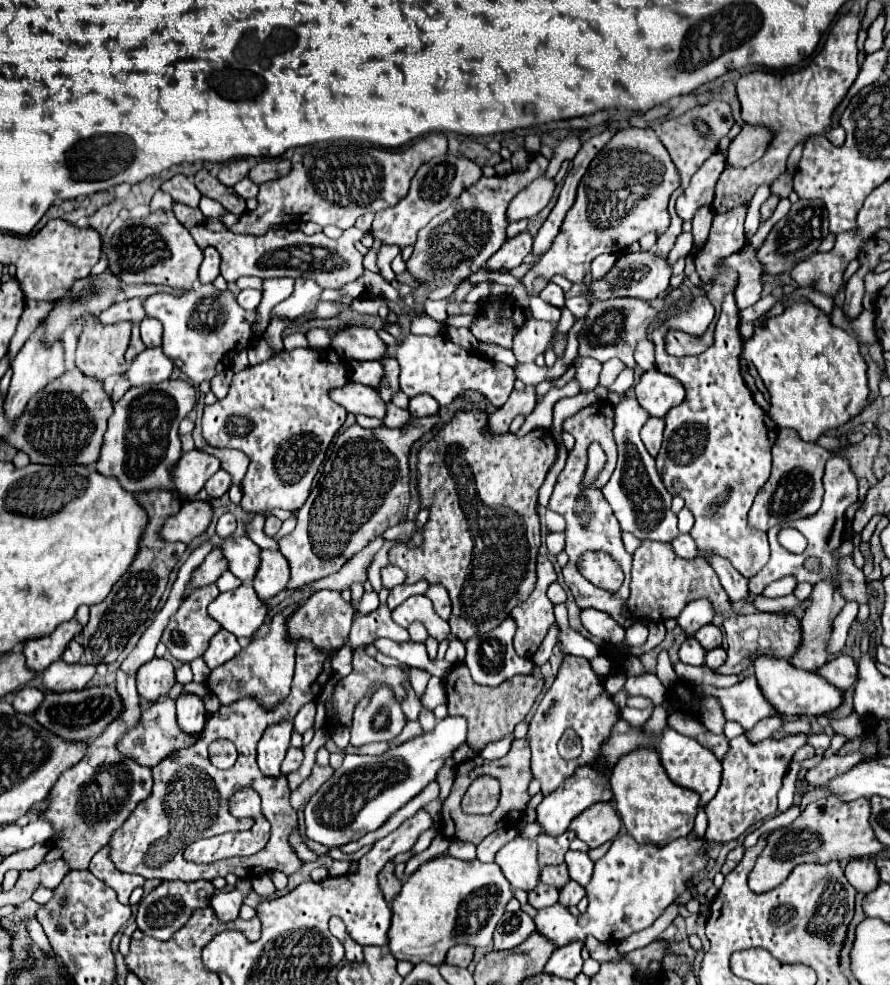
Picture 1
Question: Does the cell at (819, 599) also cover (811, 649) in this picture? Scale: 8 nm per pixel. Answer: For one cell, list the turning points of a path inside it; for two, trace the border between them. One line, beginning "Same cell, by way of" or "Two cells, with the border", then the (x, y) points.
Same cell, by way of (822, 624)

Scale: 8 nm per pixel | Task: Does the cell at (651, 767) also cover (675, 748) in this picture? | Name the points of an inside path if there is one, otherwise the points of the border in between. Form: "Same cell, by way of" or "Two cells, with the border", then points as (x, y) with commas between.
Two cells, with the border (656, 745), (660, 761), (668, 777), (676, 785), (691, 789), (699, 795), (699, 806), (692, 832)

